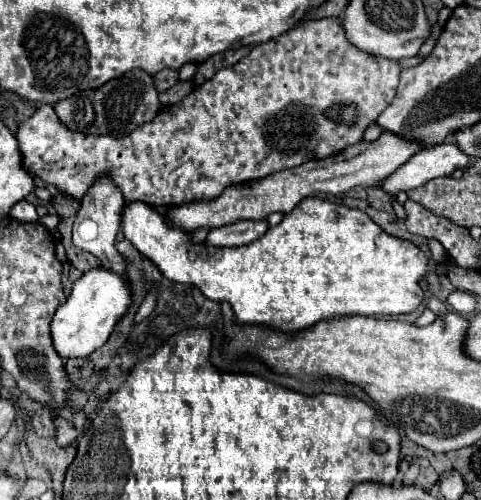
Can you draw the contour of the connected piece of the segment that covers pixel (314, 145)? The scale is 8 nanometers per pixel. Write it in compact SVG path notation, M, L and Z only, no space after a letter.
M323 17L323 19L307 19L305 23L297 25L293 31L271 39L263 45L253 47L237 65L221 69L215 73L213 79L205 81L199 89L195 89L193 93L189 93L183 101L165 107L159 117L155 117L155 121L143 123L139 129L135 129L135 133L129 133L127 137L109 137L109 135L83 135L83 133L73 133L71 129L67 129L59 117L55 115L51 105L41 105L37 107L37 111L19 125L17 129L17 141L19 141L19 151L23 157L23 167L37 175L43 183L57 187L63 195L71 197L73 201L81 203L81 199L89 193L89 189L93 187L95 179L101 175L109 175L111 181L121 189L125 203L133 203L133 201L143 201L147 205L155 205L155 207L167 207L167 205L181 205L183 201L199 201L199 197L203 197L205 201L211 197L219 197L219 193L227 187L227 185L235 185L235 183L249 183L255 179L263 179L267 175L273 175L281 169L289 169L289 167L297 167L301 163L307 163L311 159L327 159L331 155L341 153L343 149L359 143L363 139L363 133L377 121L377 117L391 105L395 91L397 91L397 83L399 83L399 73L401 73L401 65L399 61L393 59L385 59L379 55L371 55L365 53L361 49L357 49L355 45L351 45L345 37L345 29L341 25L339 17Z

